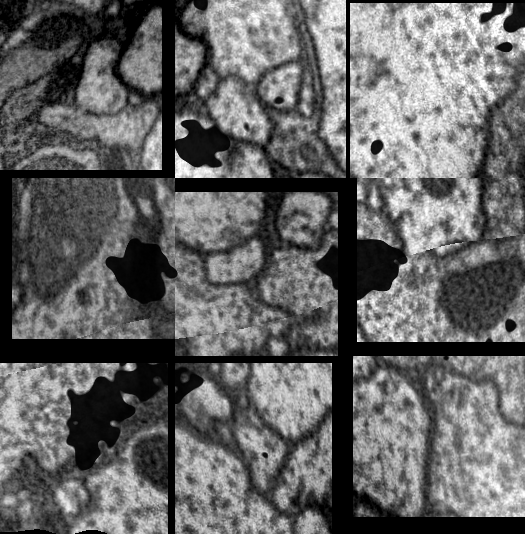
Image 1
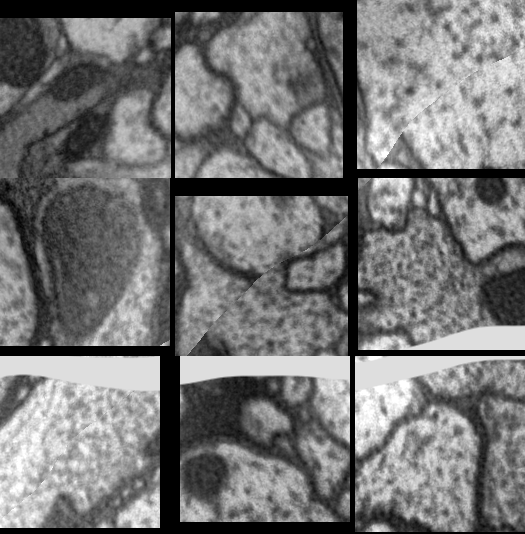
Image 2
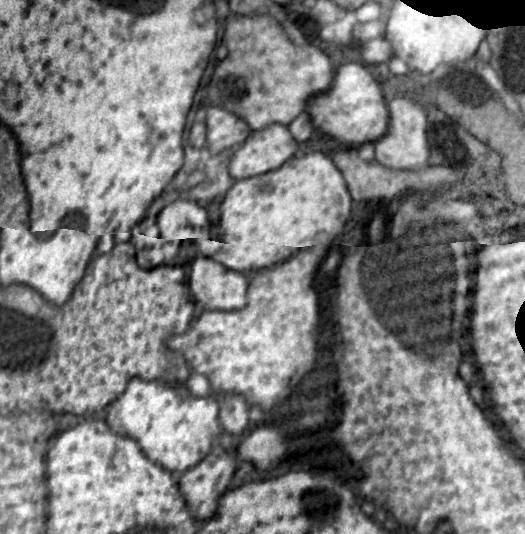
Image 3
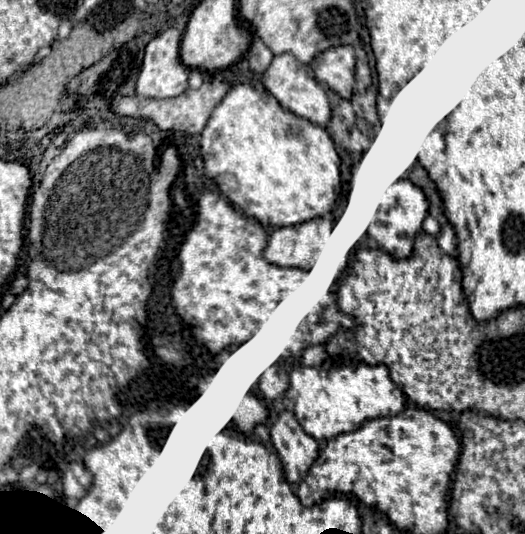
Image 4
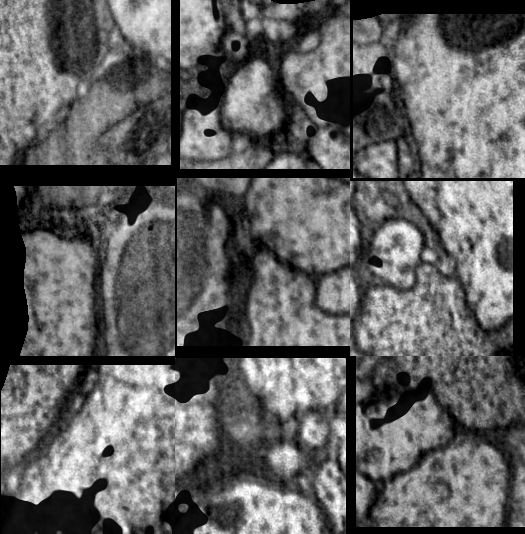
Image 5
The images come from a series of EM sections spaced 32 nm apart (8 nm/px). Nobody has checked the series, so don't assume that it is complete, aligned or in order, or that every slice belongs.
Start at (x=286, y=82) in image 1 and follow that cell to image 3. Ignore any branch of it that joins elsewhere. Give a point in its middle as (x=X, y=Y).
(x=224, y=129)

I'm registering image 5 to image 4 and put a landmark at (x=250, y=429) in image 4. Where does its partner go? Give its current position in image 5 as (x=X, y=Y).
(x=288, y=478)

